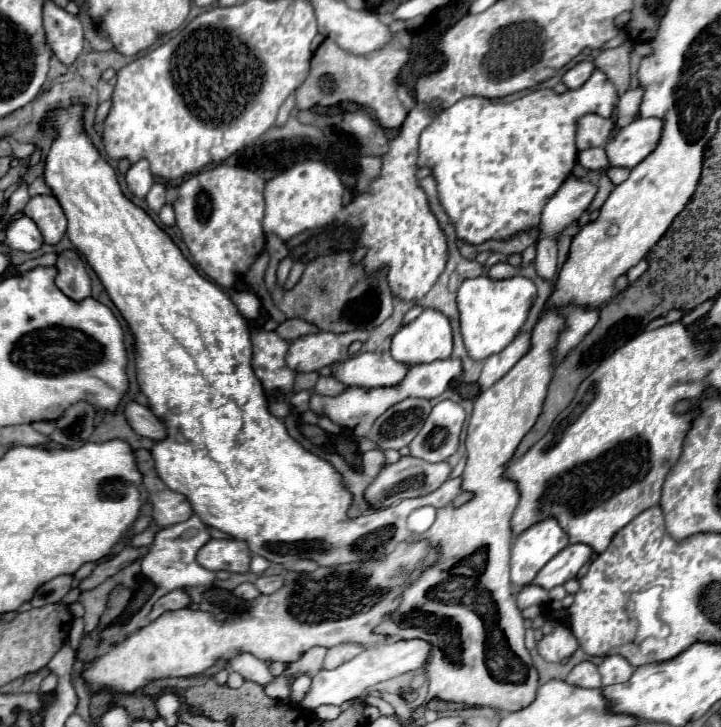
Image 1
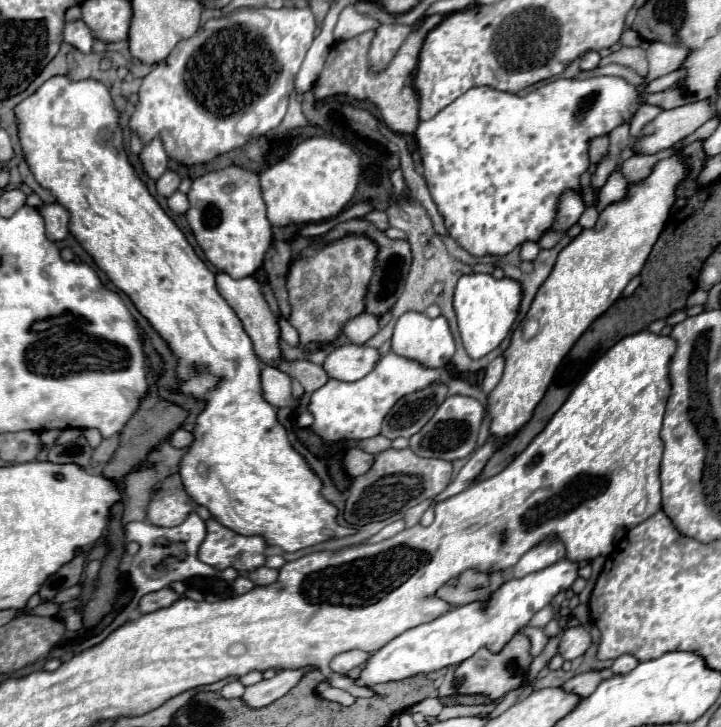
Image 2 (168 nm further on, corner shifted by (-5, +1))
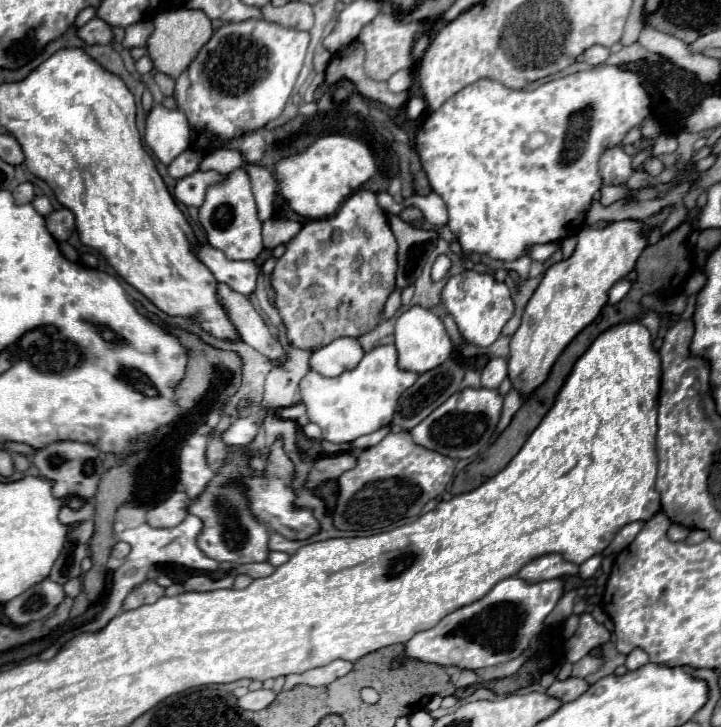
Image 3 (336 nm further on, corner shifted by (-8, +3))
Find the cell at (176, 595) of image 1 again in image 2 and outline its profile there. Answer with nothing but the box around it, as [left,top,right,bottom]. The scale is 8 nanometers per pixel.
[138,588,180,614]

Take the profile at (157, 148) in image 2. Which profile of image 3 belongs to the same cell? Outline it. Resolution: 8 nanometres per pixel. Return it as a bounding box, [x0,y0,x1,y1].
[145,106,191,164]

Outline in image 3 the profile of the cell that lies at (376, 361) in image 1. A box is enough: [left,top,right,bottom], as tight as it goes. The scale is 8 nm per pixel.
[309,338,365,376]

